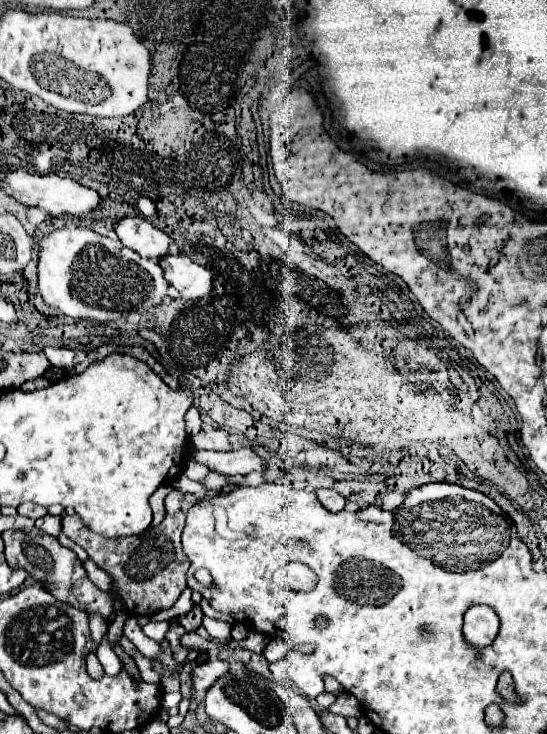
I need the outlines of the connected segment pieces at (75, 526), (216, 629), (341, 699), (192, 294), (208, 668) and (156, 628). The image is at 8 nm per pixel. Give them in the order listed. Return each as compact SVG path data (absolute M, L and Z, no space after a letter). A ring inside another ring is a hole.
M172 491L166 497L166 517L158 527L150 527L138 537L126 537L126 539L102 539L98 533L90 531L78 515L64 515L62 531L72 541L76 541L80 547L86 549L88 557L104 569L112 577L112 589L120 597L124 613L134 617L150 617L158 611L170 609L180 593L186 589L186 571L190 567L190 561L186 559L180 535L186 521L186 511L198 501L194 495L184 495L178 491Z
M204 617L202 619L202 627L208 631L210 637L226 643L226 639L230 639L230 629L232 625L228 623L222 623L222 621L216 621L216 619L210 619L210 617Z
M340 693L330 711L340 713L342 717L360 717L360 705L350 693Z
M168 253L162 259L158 259L160 267L164 269L164 279L186 299L202 299L204 295L208 295L212 291L212 275L206 267L196 265L194 261L190 261L188 257L184 257L182 253Z
M208 661L208 663L202 663L202 665L196 665L194 669L194 675L192 675L192 681L194 681L194 691L196 695L202 699L206 695L206 691L214 685L214 681L222 675L226 675L230 669L230 665L226 661Z
M148 621L144 627L142 627L142 631L144 631L144 635L146 637L150 637L150 639L154 639L154 641L164 641L164 635L166 635L166 631L168 631L168 621Z

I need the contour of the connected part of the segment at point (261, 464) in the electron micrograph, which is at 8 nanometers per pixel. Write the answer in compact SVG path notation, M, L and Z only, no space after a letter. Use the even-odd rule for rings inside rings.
M248 447L232 451L196 451L194 461L206 463L220 475L246 475L252 471L264 473L268 469L266 461Z

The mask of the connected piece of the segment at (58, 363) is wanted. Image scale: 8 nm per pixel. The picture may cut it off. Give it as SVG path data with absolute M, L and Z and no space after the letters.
M44 347L44 355L58 369L70 369L74 365L74 351L66 347Z

